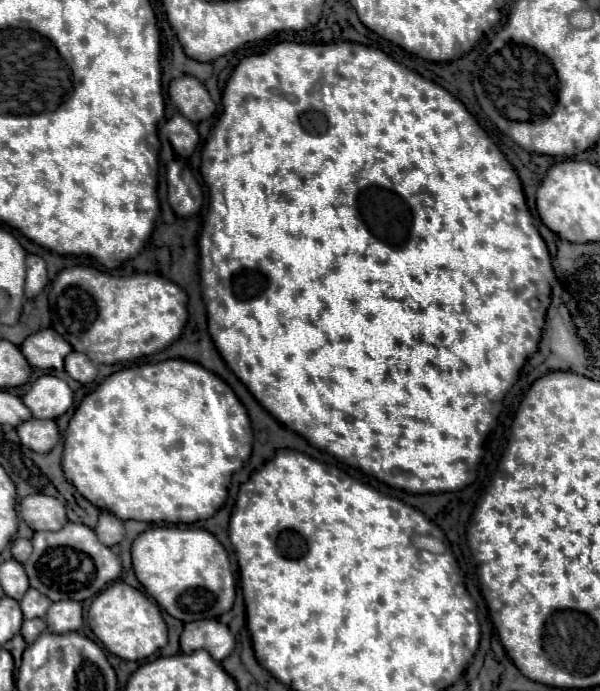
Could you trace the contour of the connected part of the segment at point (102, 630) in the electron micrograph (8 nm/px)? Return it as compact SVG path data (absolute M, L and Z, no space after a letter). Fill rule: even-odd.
M122 580L110 584L94 598L88 614L88 624L96 638L122 660L144 660L164 648L168 642L166 622L158 604L150 596L146 596L138 588L128 586Z

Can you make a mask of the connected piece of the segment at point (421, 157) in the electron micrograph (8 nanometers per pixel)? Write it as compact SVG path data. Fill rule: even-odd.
M280 42L280 43L279 43L279 44L276 44L276 45L274 45L274 46L272 46L272 47L271 47L271 48L270 48L270 50L267 50L267 51L266 51L266 52L263 52L263 53L260 53L260 54L256 54L256 55L251 55L251 56L247 56L247 57L245 57L245 58L244 58L244 60L242 60L242 62L240 62L240 64L238 64L238 66L236 66L236 70L234 70L234 74L232 74L232 78L230 78L230 80L228 80L228 82L227 82L227 84L226 84L226 86L225 86L225 88L224 88L224 89L223 89L223 92L222 92L222 97L221 97L221 98L222 98L222 106L224 106L224 112L222 112L222 116L220 116L220 120L218 120L218 122L216 122L216 126L214 126L214 128L212 128L212 132L210 132L210 138L208 138L208 142L206 142L206 146L204 146L204 148L202 148L202 166L200 166L200 170L202 170L202 176L204 176L204 182L206 182L206 184L208 184L208 192L210 192L210 204L209 204L209 208L208 208L208 213L207 213L207 214L206 214L206 215L205 215L205 217L204 217L204 222L203 222L203 225L202 225L202 229L201 229L201 232L200 232L200 237L199 237L199 250L200 250L200 278L201 278L201 285L202 285L202 292L203 292L203 298L204 298L204 301L205 301L205 305L206 305L206 309L207 309L207 310L206 310L206 311L207 311L207 321L208 321L208 330L210 330L210 334L212 334L212 340L214 340L214 344L216 344L216 348L218 348L218 352L220 352L220 354L222 354L222 358L224 358L224 362L226 362L226 364L228 364L228 366L230 366L230 370L232 370L232 372L234 372L234 374L236 374L236 376L238 376L238 378L240 378L240 380L242 380L242 382L244 382L244 386L246 386L246 388L248 388L248 390L250 390L250 392L252 392L252 394L254 394L254 398L256 398L256 400L258 400L258 402L260 402L260 404L262 404L262 406L264 406L264 408L266 408L266 410L268 410L268 412L270 412L270 414L272 414L272 416L274 416L274 418L276 418L276 420L278 420L278 422L282 422L282 424L284 424L284 426L286 426L286 428L290 428L290 430L294 430L294 432L298 432L298 434L302 434L302 436L304 436L304 438L306 438L306 440L308 440L308 442L310 442L310 444L312 444L312 446L316 446L316 448L322 448L322 450L326 450L326 452L328 452L328 454L332 454L332 456L336 456L336 458L338 458L338 460L342 460L342 462L346 462L346 464L348 464L348 466L352 466L352 468L358 468L358 470L362 470L362 472L366 472L366 474L372 474L372 476L376 476L376 478L378 478L378 480L382 480L382 482L386 482L386 484L388 484L388 486L392 486L392 488L398 488L398 490L406 490L406 492L412 492L412 494L430 494L430 492L454 492L454 490L462 490L462 488L464 488L464 486L468 486L468 484L472 484L472 482L474 482L474 478L476 478L476 470L478 470L478 464L480 464L480 458L482 458L482 444L484 444L484 438L486 438L486 436L488 436L488 432L490 432L490 430L492 430L492 428L494 428L494 424L496 424L496 420L498 420L498 414L500 414L500 410L502 410L502 400L504 400L504 396L506 396L506 394L508 394L508 390L510 390L510 388L512 388L512 386L514 386L514 382L516 382L516 376L518 376L518 372L520 372L520 368L522 368L522 366L524 366L524 362L526 362L526 360L528 360L528 358L530 358L530 356L532 356L532 354L534 354L534 352L536 352L536 350L538 350L538 342L540 342L540 334L542 334L542 326L544 326L544 316L546 316L546 308L548 308L548 306L550 306L550 303L551 303L551 285L550 285L550 280L556 280L556 275L555 275L555 273L554 273L554 270L553 270L553 268L552 268L552 264L551 264L551 256L550 256L550 254L549 254L549 251L548 251L548 248L546 248L546 244L544 244L544 240L542 240L542 236L540 236L540 232L538 232L538 230L536 230L536 228L532 228L532 216L530 216L530 212L528 212L528 208L526 208L526 200L524 200L524 192L523 192L523 188L522 188L522 184L521 184L521 181L520 181L520 178L518 178L518 174L516 174L516 172L514 172L514 168L512 168L512 164L510 164L510 162L508 162L508 160L506 160L506 156L504 156L504 154L502 154L502 152L500 152L500 150L498 150L498 146L496 146L496 144L494 144L494 142L492 142L492 140L490 140L490 138L488 138L488 134L486 134L486 132L484 132L484 130L482 130L482 128L480 128L480 124L478 124L478 122L476 122L476 120L474 120L474 116L472 116L472 114L470 114L470 112L468 112L468 110L466 110L466 106L464 106L464 104L462 104L462 102L460 102L460 100L456 100L456 98L454 98L454 96L452 96L452 94L450 94L450 92L446 92L446 90L444 90L444 88L440 88L440 86L436 86L436 84L432 84L432 82L428 82L428 80L424 80L424 78L422 78L422 76L420 76L420 74L416 74L416 72L412 72L412 70L410 70L410 68L406 68L406 66L402 66L402 64L400 64L400 62L396 62L396 60L392 60L392 58L390 58L390 56L386 56L386 54L384 54L384 52L382 52L382 50L374 50L374 48L368 48L368 46L362 46L362 44L356 44L356 42L332 42L332 44L298 44L298 42ZM520 228L524 228L524 232L526 232L526 234L528 234L528 232L530 232L530 230L534 230L534 232L532 232L532 234L528 234L528 236L530 236L530 244L532 244L532 246L530 246L530 248L528 248L528 236L526 236L526 234L524 234L524 232L522 232L522 230L520 230Z

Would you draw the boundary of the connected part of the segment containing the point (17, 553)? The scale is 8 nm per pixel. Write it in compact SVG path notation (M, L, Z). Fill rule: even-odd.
M24 538L14 540L14 544L12 544L12 556L14 556L18 562L24 564L24 562L30 558L30 554L32 554L32 542L30 542L30 540L24 540Z

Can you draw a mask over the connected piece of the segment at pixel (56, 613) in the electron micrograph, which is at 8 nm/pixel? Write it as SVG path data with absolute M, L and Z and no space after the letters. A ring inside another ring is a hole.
M76 600L52 602L46 614L46 624L52 632L64 634L82 628L82 606Z

